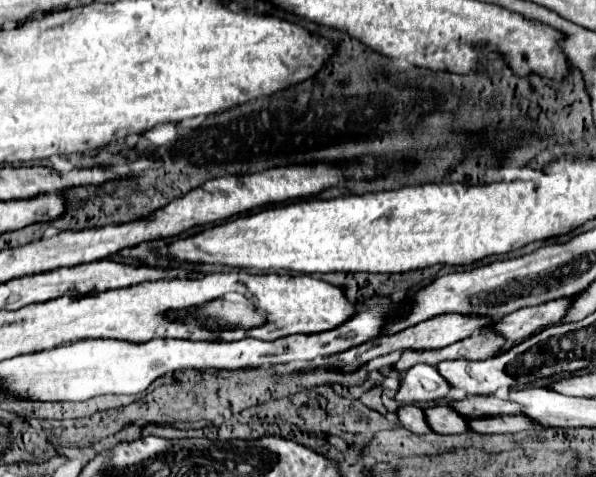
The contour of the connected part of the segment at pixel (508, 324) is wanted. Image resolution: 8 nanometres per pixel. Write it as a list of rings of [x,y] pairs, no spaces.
[[[559,298],[533,308],[515,310],[505,318],[493,320],[493,326],[489,330],[493,330],[495,334],[505,334],[507,340],[517,342],[553,322],[559,322],[565,316],[565,310],[569,304],[571,304],[571,298]]]

